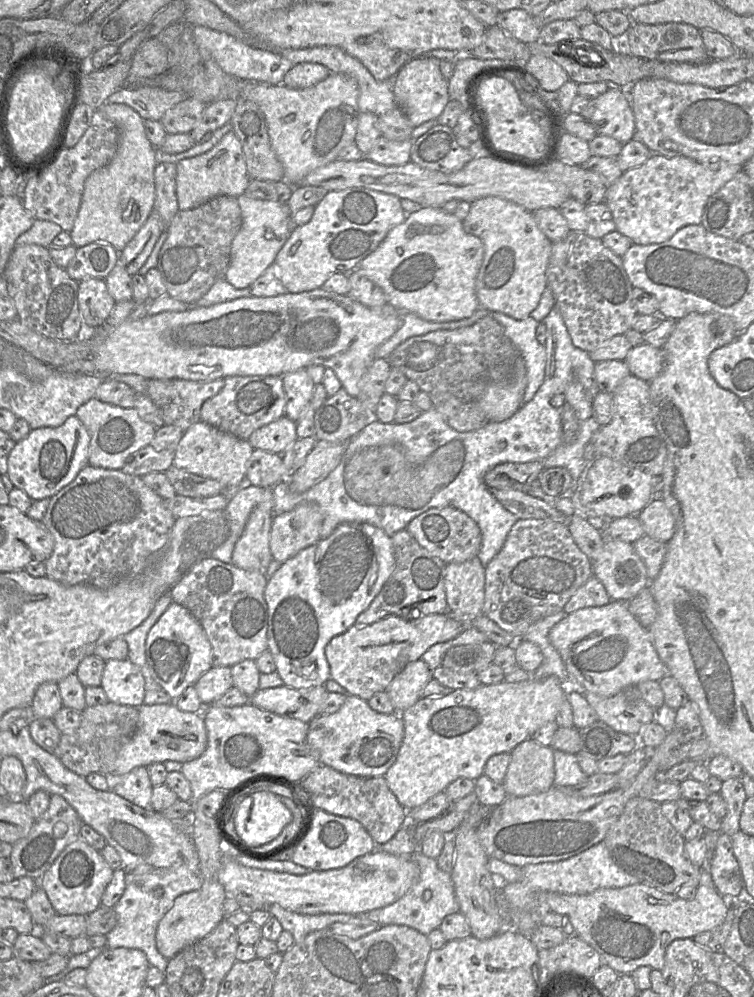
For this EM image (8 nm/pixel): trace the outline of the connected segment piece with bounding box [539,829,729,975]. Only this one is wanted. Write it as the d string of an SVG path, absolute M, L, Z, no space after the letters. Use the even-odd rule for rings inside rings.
M706 829L703 834L707 851L701 866L701 878L693 899L679 898L644 883L622 888L600 888L585 895L542 893L541 913L553 911L566 915L575 935L593 947L606 964L619 975L631 974L641 966L662 970L667 947L676 939L693 938L720 925L729 902L716 889L711 875L711 861L721 830Z

